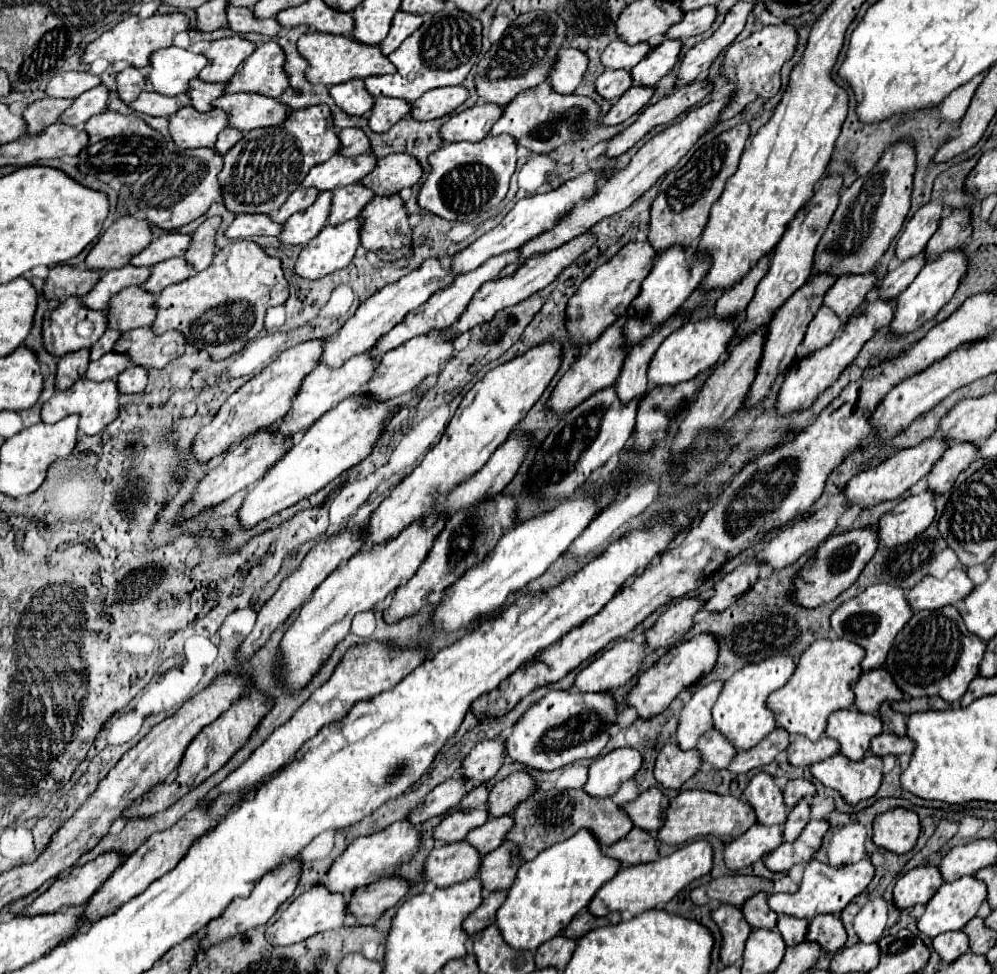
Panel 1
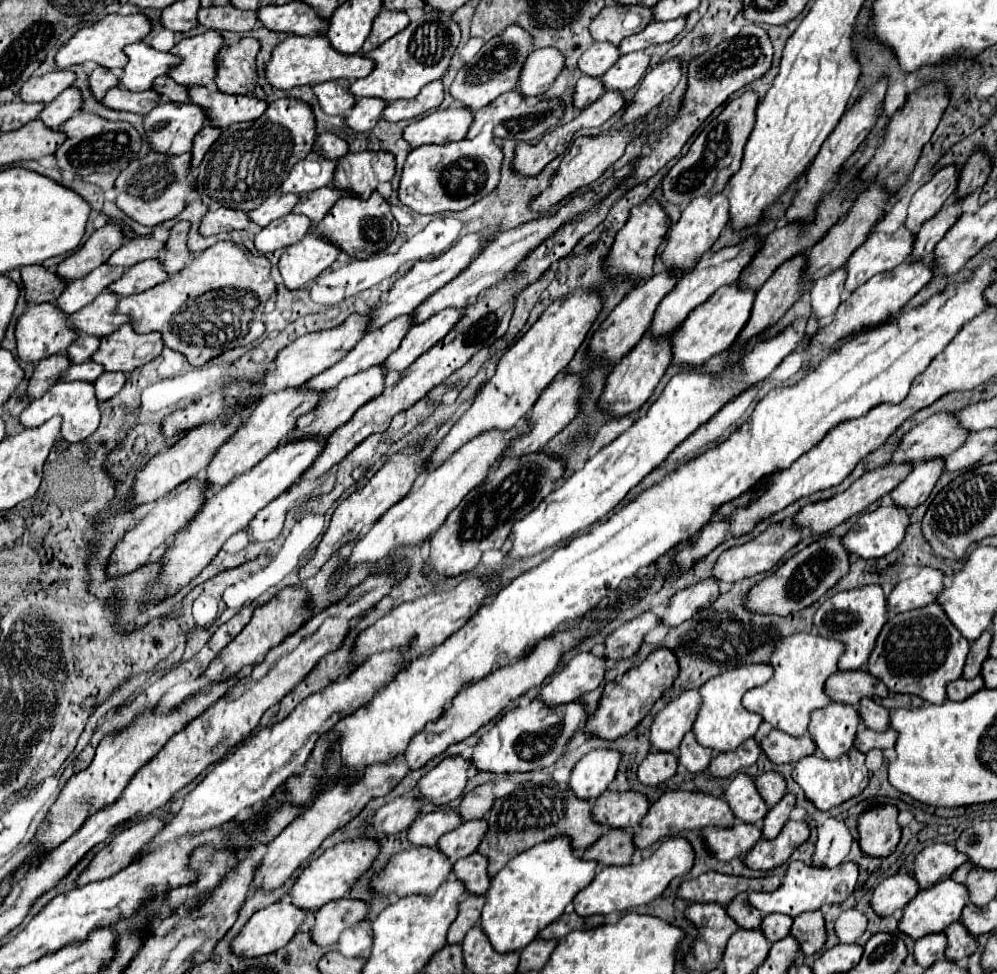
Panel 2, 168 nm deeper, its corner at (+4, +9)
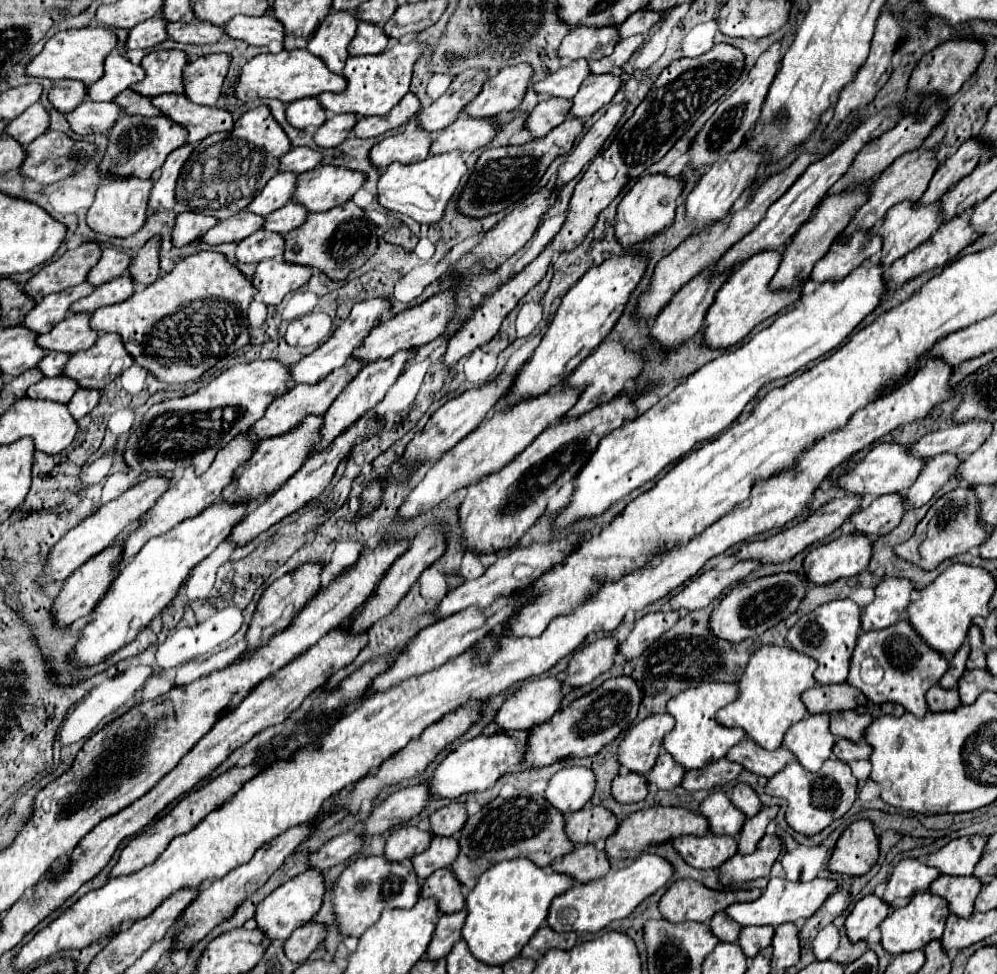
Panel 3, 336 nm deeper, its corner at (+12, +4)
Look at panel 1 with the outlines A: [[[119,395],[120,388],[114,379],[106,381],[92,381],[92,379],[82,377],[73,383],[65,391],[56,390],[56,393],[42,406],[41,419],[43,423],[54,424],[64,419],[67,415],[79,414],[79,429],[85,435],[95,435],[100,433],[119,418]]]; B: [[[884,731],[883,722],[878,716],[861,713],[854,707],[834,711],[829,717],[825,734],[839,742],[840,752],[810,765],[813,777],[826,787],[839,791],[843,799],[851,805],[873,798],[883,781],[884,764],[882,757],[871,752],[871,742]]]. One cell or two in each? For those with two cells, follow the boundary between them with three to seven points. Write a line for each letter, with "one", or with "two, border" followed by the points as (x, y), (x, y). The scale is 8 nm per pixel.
A: one
B: two, border (839, 752), (853, 760), (859, 760), (870, 753)

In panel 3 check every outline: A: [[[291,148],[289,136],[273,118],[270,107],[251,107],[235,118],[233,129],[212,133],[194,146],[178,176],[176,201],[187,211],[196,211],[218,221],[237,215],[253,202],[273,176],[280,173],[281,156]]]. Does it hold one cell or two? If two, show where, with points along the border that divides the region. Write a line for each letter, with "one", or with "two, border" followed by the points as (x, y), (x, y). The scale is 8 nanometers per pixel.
A: one

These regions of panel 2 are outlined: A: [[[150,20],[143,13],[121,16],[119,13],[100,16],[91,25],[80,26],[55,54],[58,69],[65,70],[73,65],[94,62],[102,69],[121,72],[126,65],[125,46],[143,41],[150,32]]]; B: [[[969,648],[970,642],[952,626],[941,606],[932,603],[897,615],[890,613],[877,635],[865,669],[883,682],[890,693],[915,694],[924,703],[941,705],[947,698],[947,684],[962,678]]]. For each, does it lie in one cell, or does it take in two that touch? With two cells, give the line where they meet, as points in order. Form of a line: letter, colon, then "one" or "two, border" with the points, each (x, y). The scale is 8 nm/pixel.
A: one
B: one

